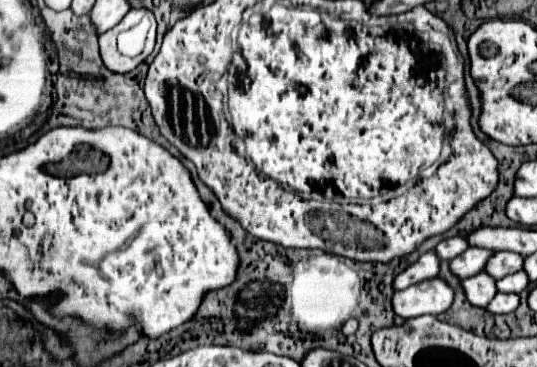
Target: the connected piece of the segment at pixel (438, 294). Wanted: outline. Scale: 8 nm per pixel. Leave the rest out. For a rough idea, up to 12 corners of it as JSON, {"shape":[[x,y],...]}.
{"shape":[[439,278],[393,292],[393,312],[405,320],[441,314],[453,290]]}

